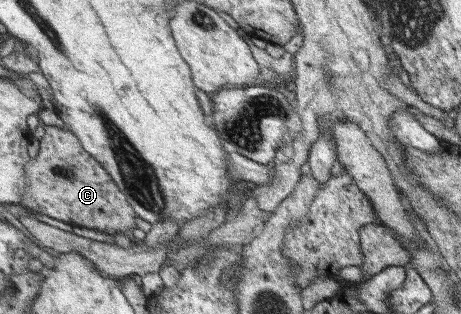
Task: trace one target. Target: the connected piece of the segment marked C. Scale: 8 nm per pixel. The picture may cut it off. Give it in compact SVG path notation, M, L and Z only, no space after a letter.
M46 126L44 129L44 136L35 144L32 163L28 164L30 184L21 204L34 213L94 229L109 240L116 233L126 235L133 243L141 240L143 236L134 221L138 213L100 160L96 161L96 157L84 149L83 141L67 127Z

